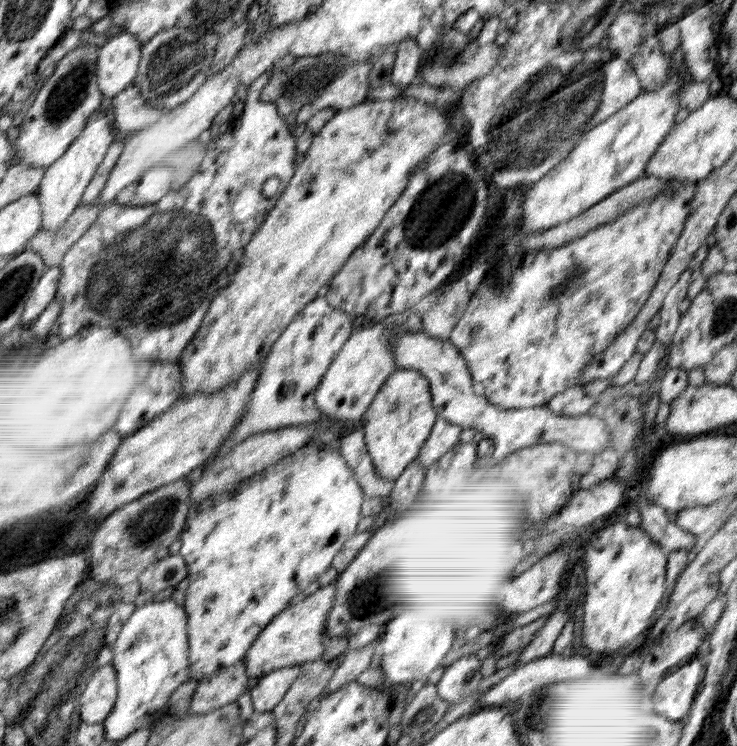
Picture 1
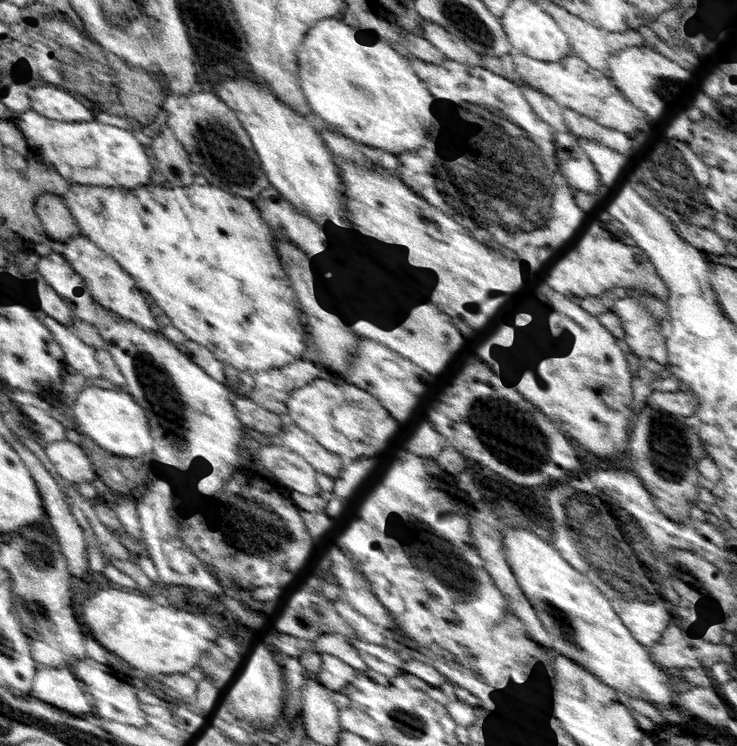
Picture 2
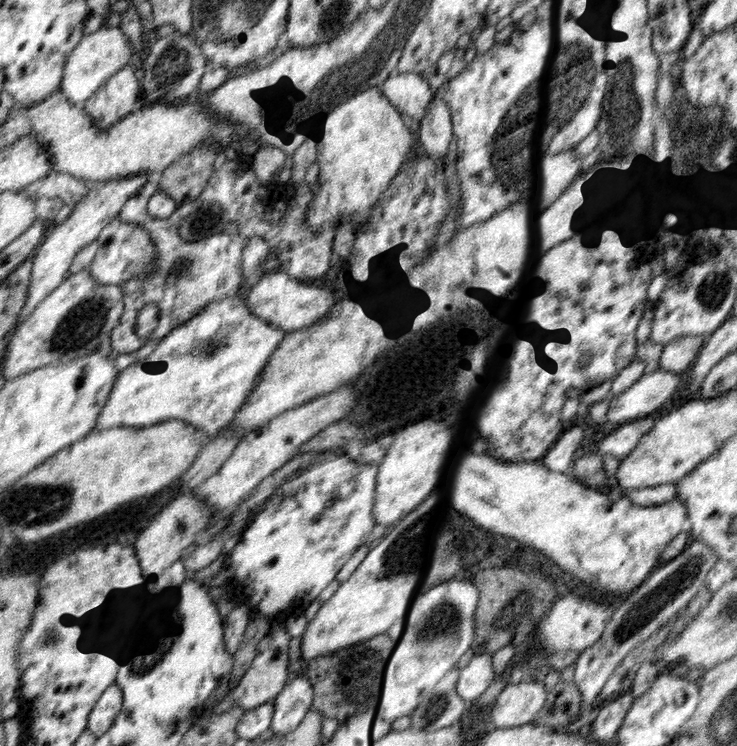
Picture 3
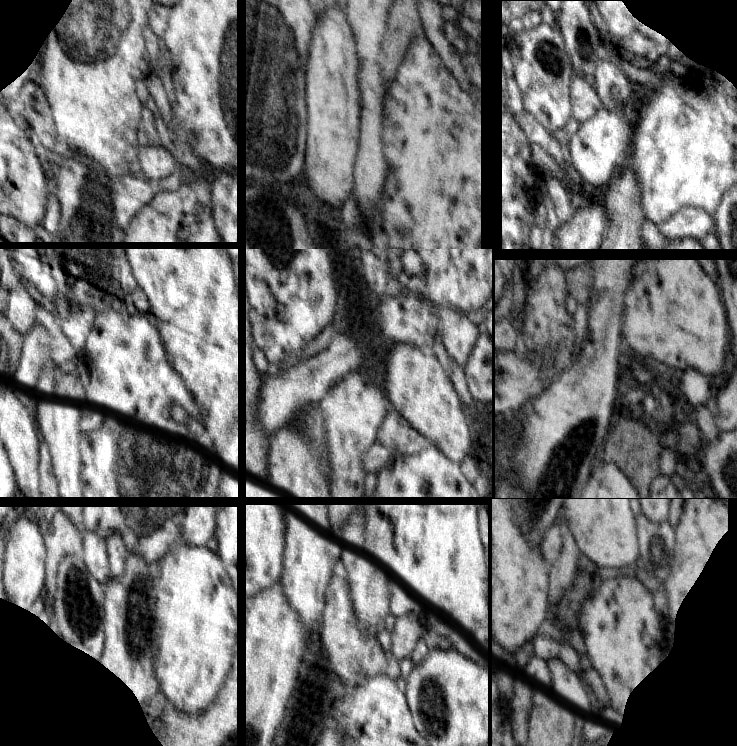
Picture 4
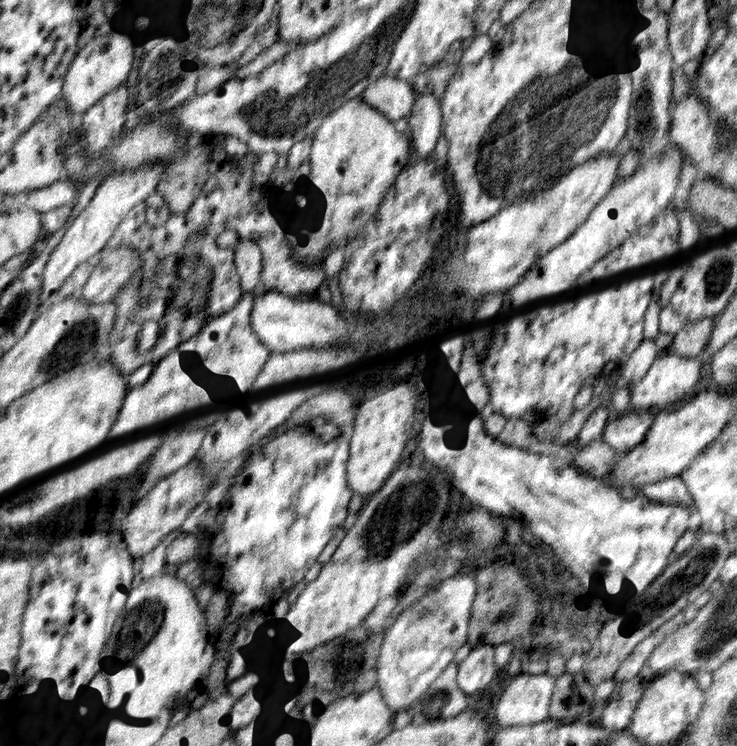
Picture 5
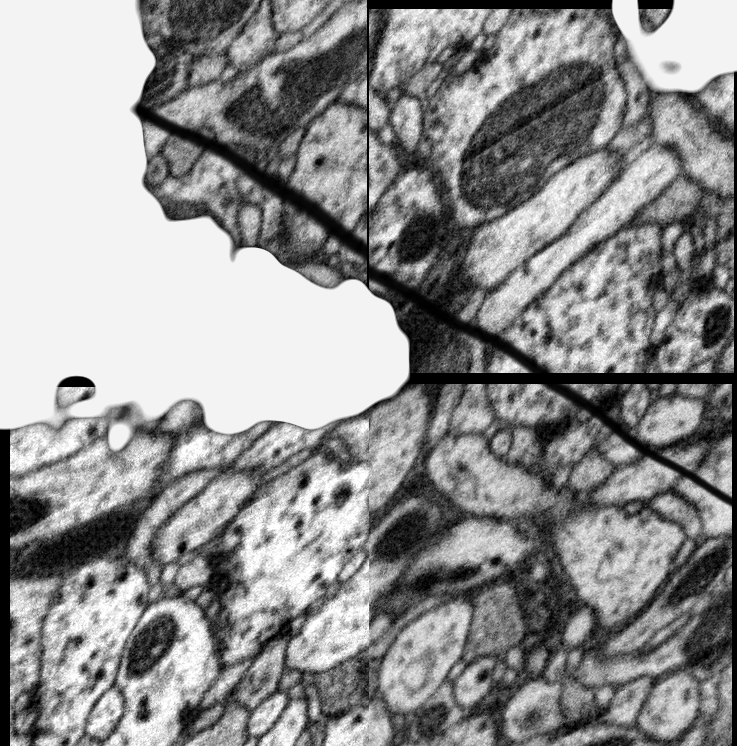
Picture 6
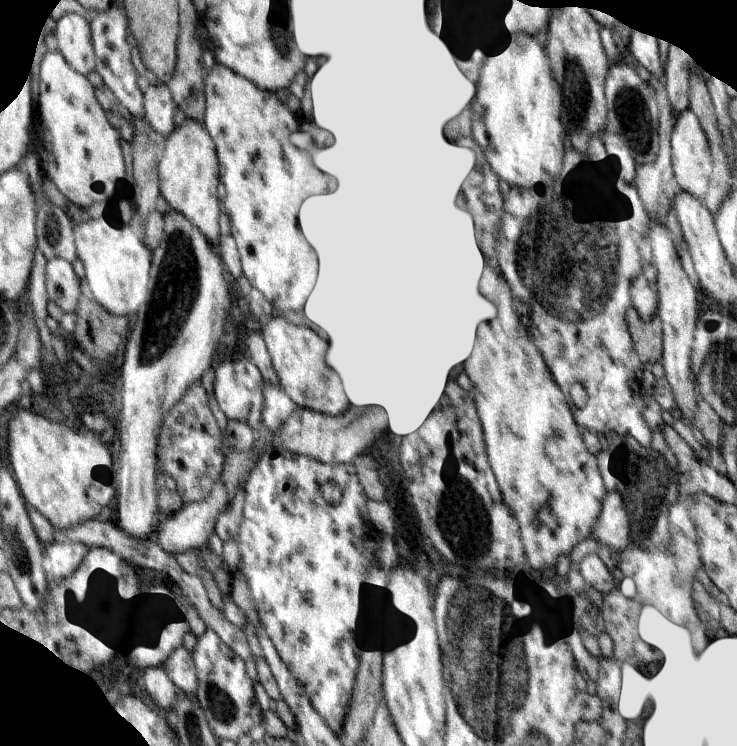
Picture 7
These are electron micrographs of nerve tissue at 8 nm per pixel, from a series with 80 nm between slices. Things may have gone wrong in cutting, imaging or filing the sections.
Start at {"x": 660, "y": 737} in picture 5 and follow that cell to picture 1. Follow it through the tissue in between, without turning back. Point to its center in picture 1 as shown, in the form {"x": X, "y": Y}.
{"x": 674, "y": 699}

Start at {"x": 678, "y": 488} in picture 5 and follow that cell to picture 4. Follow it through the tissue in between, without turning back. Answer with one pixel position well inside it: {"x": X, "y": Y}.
{"x": 691, "y": 221}

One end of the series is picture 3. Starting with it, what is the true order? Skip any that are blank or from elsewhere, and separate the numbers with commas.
3, 5, 6, 4, 7, 1, 2

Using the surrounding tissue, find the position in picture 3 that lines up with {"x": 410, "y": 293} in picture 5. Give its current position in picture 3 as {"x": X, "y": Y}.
{"x": 426, "y": 284}

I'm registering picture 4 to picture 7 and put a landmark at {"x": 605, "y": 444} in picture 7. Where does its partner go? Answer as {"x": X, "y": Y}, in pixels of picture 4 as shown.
{"x": 125, "y": 293}

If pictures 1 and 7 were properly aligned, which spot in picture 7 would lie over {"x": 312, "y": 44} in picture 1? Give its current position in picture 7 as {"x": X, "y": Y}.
{"x": 673, "y": 510}

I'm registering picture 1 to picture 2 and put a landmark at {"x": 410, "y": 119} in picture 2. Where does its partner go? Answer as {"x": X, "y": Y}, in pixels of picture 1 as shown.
{"x": 105, "y": 347}

